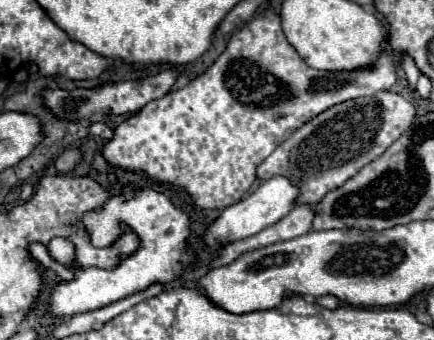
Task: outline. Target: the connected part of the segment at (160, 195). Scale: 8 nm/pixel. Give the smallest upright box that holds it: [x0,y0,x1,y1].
[46,184,198,318]

